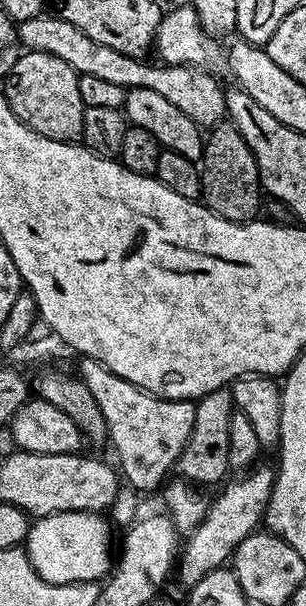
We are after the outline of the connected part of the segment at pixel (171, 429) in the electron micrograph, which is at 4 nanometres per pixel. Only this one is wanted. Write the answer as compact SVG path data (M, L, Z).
M81 357L79 363L81 363L81 370L79 370L81 382L85 384L87 391L91 391L95 403L99 403L99 411L103 411L107 441L108 444L113 444L113 449L117 452L116 464L119 466L120 476L124 480L126 477L129 480L126 482L138 491L157 488L160 490L170 476L168 473L174 472L179 455L187 447L187 439L195 423L196 404L192 401L172 401L151 395L135 387L135 383L127 383L127 379L119 379L119 375L107 371L103 363L90 357Z

